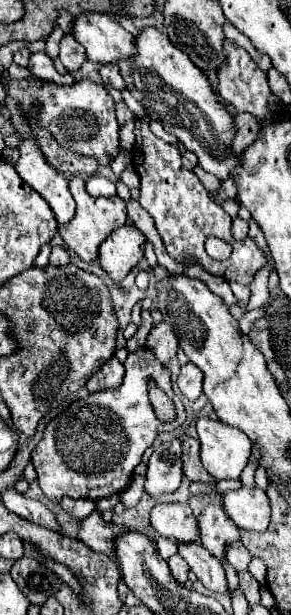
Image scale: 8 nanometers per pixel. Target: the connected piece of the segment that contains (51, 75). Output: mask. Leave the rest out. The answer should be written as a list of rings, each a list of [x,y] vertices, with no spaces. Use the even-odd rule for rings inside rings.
[[[33,53],[29,59],[29,67],[27,67],[35,77],[41,77],[45,81],[53,81],[60,85],[71,85],[76,82],[71,74],[59,75],[53,67],[53,61],[45,55],[45,53]]]

